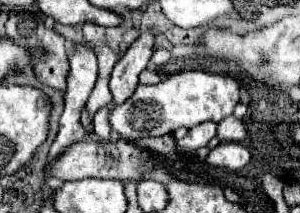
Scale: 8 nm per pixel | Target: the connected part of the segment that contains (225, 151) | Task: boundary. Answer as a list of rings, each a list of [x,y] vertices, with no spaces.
[[[220,143],[206,157],[206,165],[228,169],[228,171],[242,169],[248,161],[250,161],[250,151],[240,143]]]

